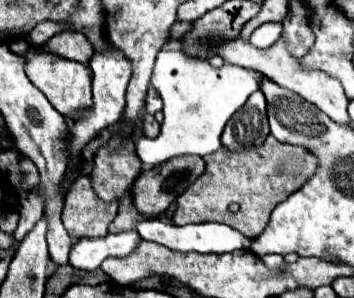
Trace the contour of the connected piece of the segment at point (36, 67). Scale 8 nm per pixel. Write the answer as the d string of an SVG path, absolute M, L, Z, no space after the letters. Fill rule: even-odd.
M28 46L22 54L26 58L26 76L30 82L52 102L52 106L66 118L74 118L74 114L82 108L92 106L92 70L88 64L62 58L54 52L40 50L38 46Z

